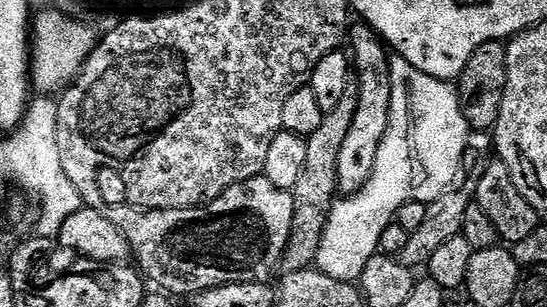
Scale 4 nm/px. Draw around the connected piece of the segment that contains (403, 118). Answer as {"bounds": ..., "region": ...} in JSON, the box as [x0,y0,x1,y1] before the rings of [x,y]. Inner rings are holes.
{"bounds":[316,56,471,283],"region":[[[396,56],[389,58],[389,75],[391,116],[387,120],[387,132],[383,132],[383,140],[375,156],[375,168],[356,194],[334,201],[323,232],[323,240],[319,244],[316,269],[322,270],[335,280],[356,283],[367,260],[371,260],[371,256],[380,251],[383,232],[394,222],[399,208],[412,202],[428,204],[440,194],[446,193],[458,181],[461,161],[465,158],[465,145],[471,131],[463,116],[461,98],[456,89],[435,76],[427,76],[427,72],[419,72],[419,68]]]}

